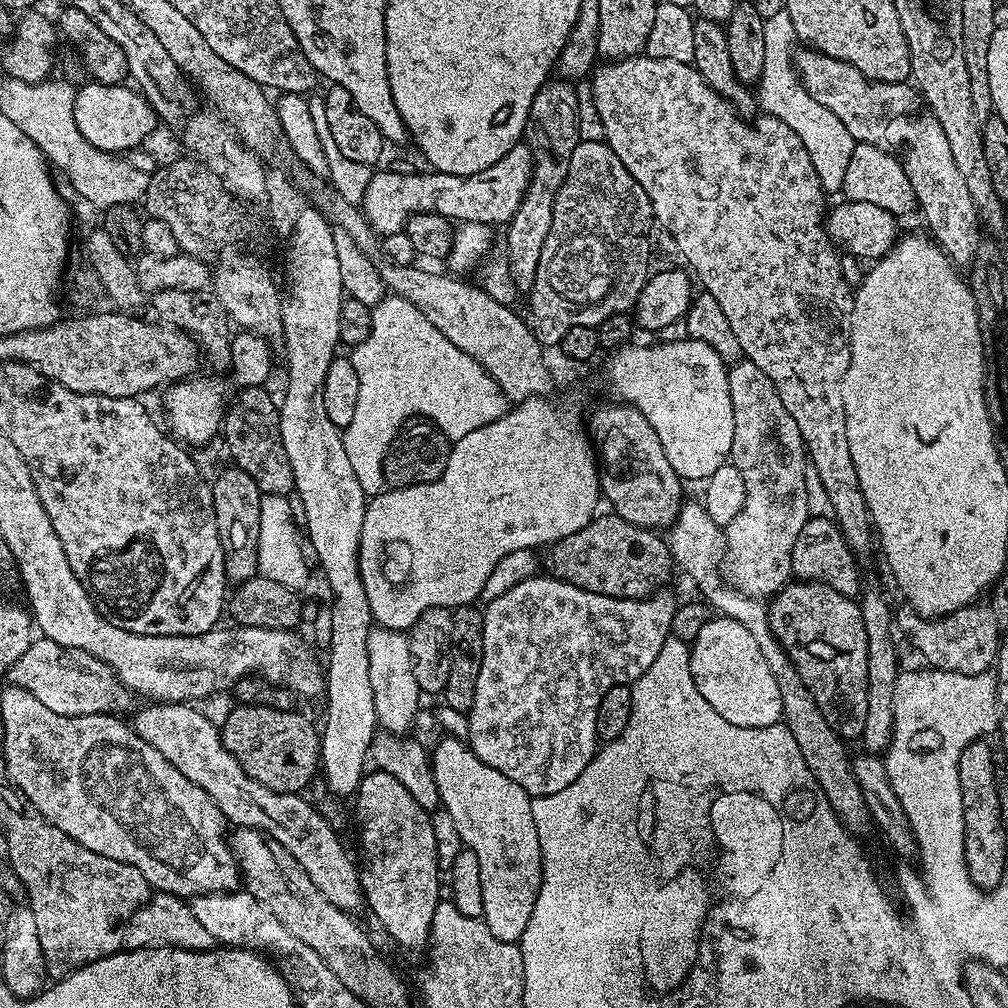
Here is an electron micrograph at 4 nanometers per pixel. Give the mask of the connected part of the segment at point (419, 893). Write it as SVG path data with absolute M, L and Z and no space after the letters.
M365 771L354 800L360 848L364 851L364 864L362 860L358 871L367 911L376 915L385 934L398 947L408 952L427 949L434 910L441 902L439 886L442 881L432 817L414 802L410 790L389 772Z

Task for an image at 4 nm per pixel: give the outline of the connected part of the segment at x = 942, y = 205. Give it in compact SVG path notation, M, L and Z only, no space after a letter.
M925 114L917 122L912 145L908 153L902 156L902 163L916 195L919 211L924 211L924 220L929 228L927 231L932 239L943 248L945 256L953 265L971 265L982 239L980 216L976 213L974 198L970 198L970 190L966 190L966 178L962 178L954 162L954 154L950 152L946 130L942 130L935 116Z

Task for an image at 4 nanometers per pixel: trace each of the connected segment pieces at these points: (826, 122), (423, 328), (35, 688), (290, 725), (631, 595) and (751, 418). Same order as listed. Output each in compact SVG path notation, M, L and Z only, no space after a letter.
M780 10L764 21L766 26L766 62L760 75L758 91L760 91L761 113L778 118L798 134L802 146L806 146L806 154L810 154L810 162L814 162L814 170L818 170L818 182L822 182L825 190L840 190L846 175L846 166L850 163L852 151L857 140L846 130L846 126L822 102L808 93L794 63L794 47L797 43L794 22L790 22L787 10Z
M392 294L392 308L383 308L380 304L375 305L375 308L380 311L380 316L384 316L384 312L392 312L392 316L388 316L388 320L380 320L380 324L369 325L366 329L368 337L365 335L351 349L350 359L358 374L358 406L350 426L342 430L354 477L358 478L359 485L367 494L385 491L384 456L405 422L423 418L441 428L448 439L455 442L470 434L470 430L478 430L478 426L494 422L506 410L504 392L494 378L488 376L487 370L458 346L454 346L410 301Z
M43 638L33 639L31 646L14 662L7 679L17 688L25 688L54 714L67 716L98 716L124 714L133 707L134 693L116 677L116 672L106 662Z
M240 704L225 718L220 736L242 770L275 792L303 793L321 767L321 733L300 710L287 712L265 704Z
M606 512L593 517L592 521L580 531L567 535L553 543L547 549L547 573L555 579L578 586L579 589L590 590L591 593L606 594L607 597L626 597L628 599L644 599L663 587L664 580L674 568L669 543L657 531L627 522L620 515Z
M743 358L735 361L728 369L728 381L730 382L730 406L734 406L734 442L732 443L730 463L736 467L738 474L742 474L742 482L746 482L746 502L742 502L742 510L738 510L738 518L734 518L734 522L730 522L723 529L727 552L726 576L733 587L745 592L748 596L771 598L781 592L785 584L789 583L792 576L794 542L798 542L798 534L802 534L802 526L810 515L806 502L806 466L810 461L806 455L802 434L798 434L798 425L794 422L794 414L790 414L790 410L786 410L782 398L778 398L778 390L774 390L774 382L770 382L770 378L766 374L762 374L762 370L758 370L758 366L754 366L754 362Z

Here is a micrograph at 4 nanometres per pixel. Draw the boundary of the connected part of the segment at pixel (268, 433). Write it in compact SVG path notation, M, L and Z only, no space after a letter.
M263 385L241 389L232 405L225 411L222 437L226 442L227 455L235 467L250 474L259 486L261 495L289 495L294 489L294 474L280 432L279 405Z

